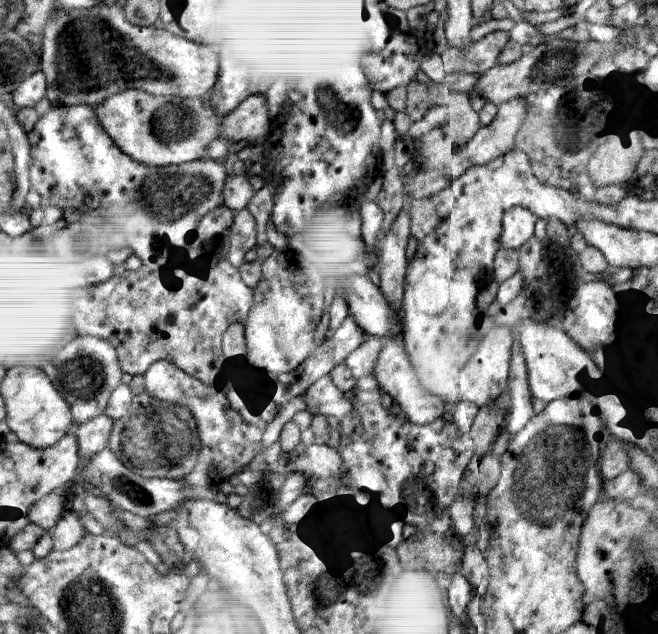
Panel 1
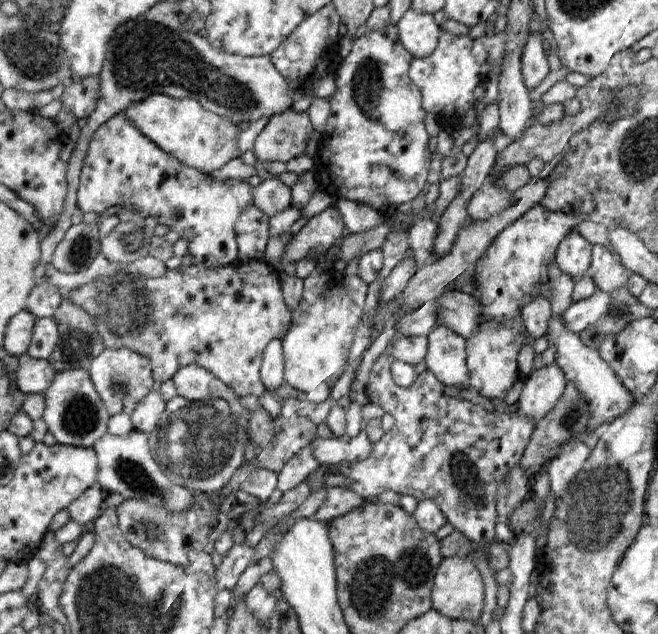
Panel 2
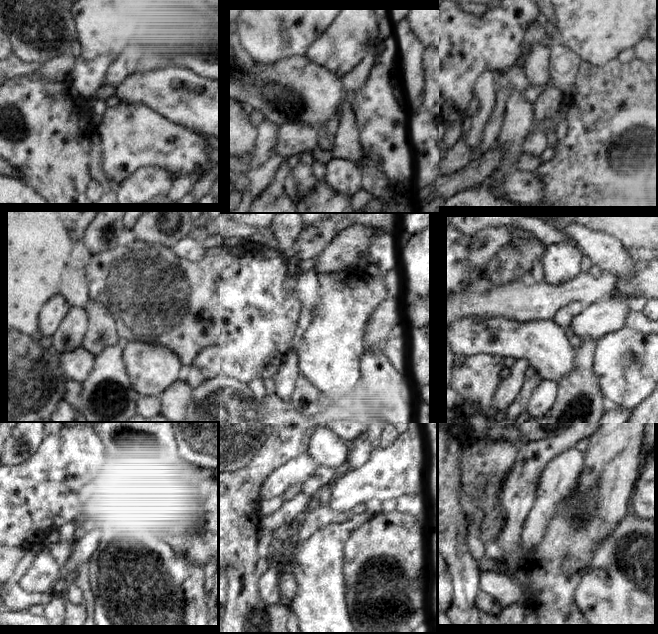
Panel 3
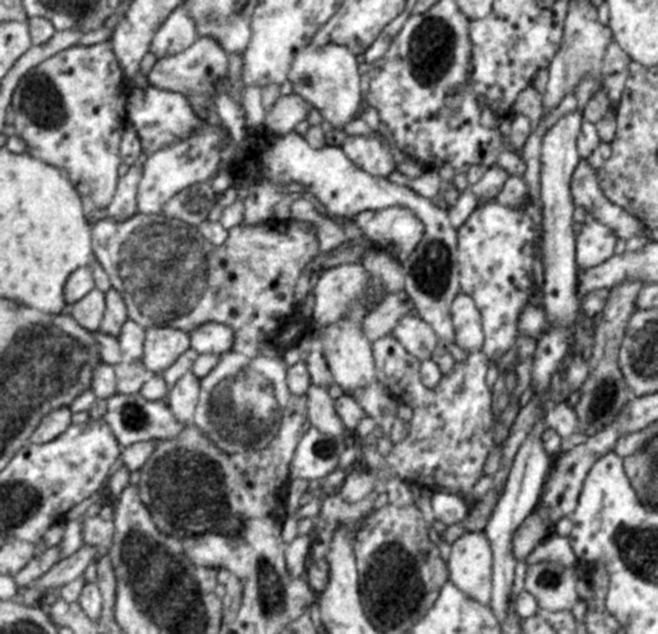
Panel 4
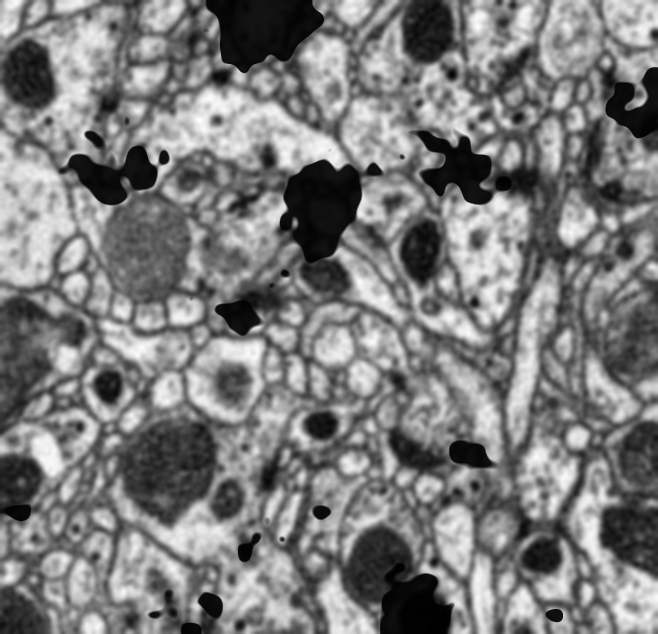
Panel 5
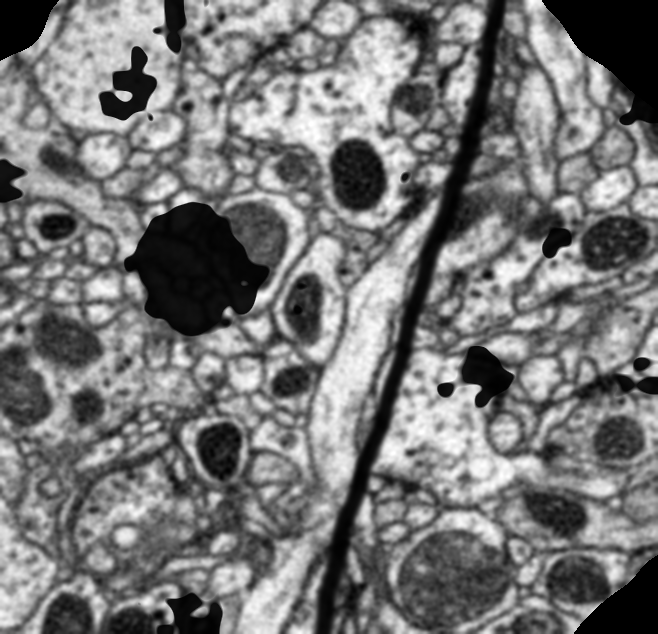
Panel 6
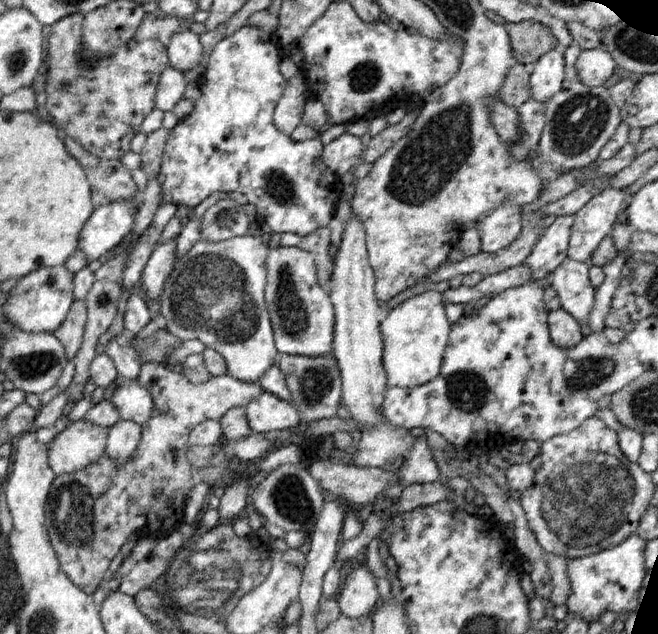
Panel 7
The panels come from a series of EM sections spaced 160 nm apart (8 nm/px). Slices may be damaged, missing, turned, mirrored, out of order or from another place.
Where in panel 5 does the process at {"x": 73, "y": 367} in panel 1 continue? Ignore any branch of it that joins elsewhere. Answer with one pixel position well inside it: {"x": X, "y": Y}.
{"x": 149, "y": 317}

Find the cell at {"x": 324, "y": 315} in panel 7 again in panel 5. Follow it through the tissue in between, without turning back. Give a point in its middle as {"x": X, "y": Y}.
{"x": 328, "y": 271}

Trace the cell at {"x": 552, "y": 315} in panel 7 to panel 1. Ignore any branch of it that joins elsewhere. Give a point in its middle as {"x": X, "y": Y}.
{"x": 521, "y": 225}

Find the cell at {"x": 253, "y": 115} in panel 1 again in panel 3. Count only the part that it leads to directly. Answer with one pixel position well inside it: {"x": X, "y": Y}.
{"x": 293, "y": 139}

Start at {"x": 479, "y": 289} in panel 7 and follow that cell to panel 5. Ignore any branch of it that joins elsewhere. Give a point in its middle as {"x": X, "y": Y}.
{"x": 383, "y": 206}

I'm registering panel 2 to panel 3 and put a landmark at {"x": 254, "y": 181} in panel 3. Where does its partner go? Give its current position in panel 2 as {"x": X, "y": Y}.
{"x": 227, "y": 184}

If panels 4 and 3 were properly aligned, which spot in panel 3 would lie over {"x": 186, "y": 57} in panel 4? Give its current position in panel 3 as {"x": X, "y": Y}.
{"x": 160, "y": 68}

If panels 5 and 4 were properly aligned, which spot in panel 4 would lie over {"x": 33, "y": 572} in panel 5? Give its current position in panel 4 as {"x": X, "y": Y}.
{"x": 57, "y": 594}

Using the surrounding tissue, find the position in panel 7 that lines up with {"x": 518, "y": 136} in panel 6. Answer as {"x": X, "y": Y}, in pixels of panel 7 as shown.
{"x": 437, "y": 72}

